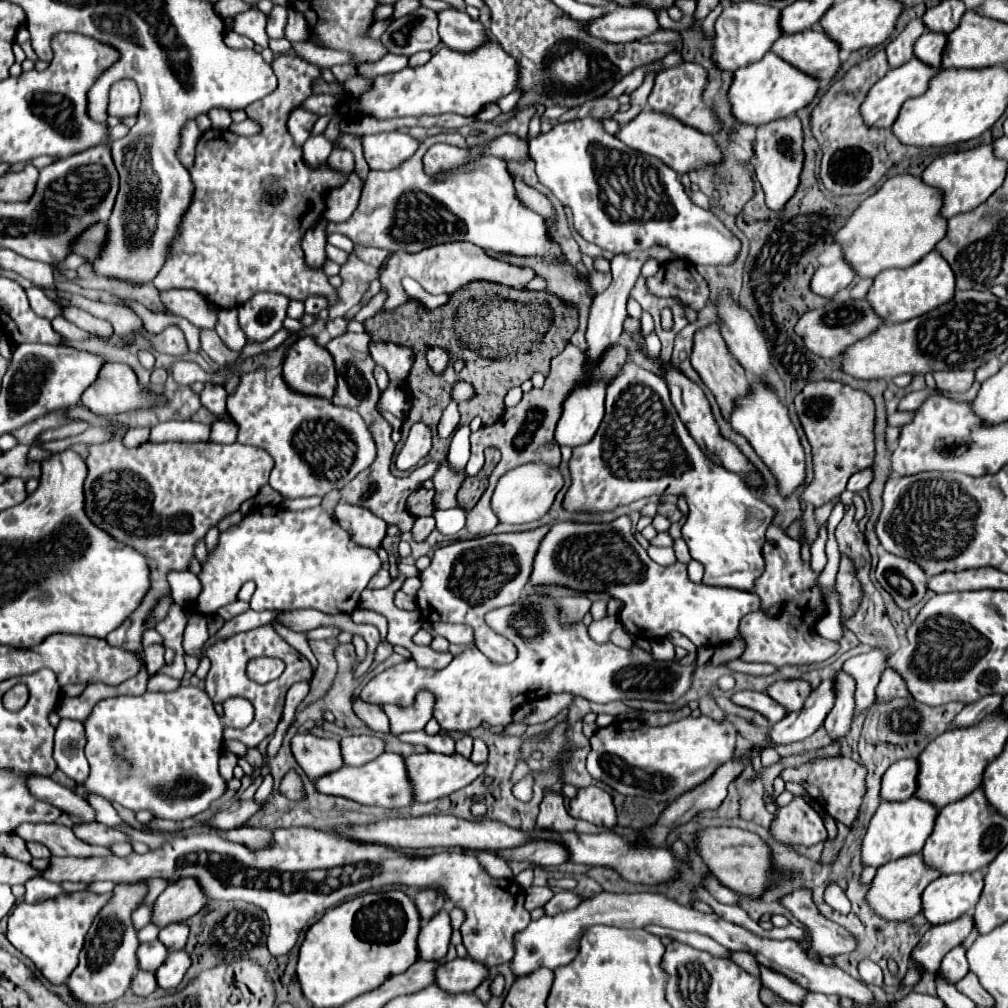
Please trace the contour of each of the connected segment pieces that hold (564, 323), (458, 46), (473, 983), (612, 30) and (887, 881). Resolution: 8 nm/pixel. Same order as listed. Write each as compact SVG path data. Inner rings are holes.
M475 282L463 290L455 290L449 294L449 302L441 308L429 310L421 306L419 300L409 298L403 306L395 310L379 310L375 316L371 316L367 322L367 332L371 334L371 340L383 340L383 342L395 342L409 346L415 354L415 362L411 368L411 374L407 376L407 386L411 390L411 410L409 416L403 422L401 428L401 441L397 443L394 457L391 463L391 472L394 476L403 478L410 475L412 470L402 472L397 469L395 461L408 436L411 426L415 422L427 424L433 433L433 444L430 454L419 463L423 466L428 461L443 462L449 452L449 440L443 440L437 436L437 424L441 418L441 412L449 404L449 394L453 390L453 384L463 380L469 382L475 390L473 398L469 402L459 402L461 422L469 424L475 416L481 416L483 424L495 424L503 416L503 398L505 392L513 386L521 386L525 380L529 380L535 372L541 372L543 376L549 374L551 360L563 352L569 338L579 326L579 314L577 310L563 302L559 296L551 292L529 292L519 294L515 288L509 286L493 286L493 292L485 292L485 286L477 286ZM427 348L461 348L459 358L465 360L465 368L457 372L443 372L435 374L427 364Z
M443 10L439 12L441 42L455 52L471 54L489 42L489 34L479 20L471 20L467 12Z
M471 956L455 958L453 962L445 962L437 970L435 984L445 992L473 992L481 982L489 978L489 968Z
M619 6L615 12L587 22L587 32L605 38L607 42L633 42L657 30L661 30L661 26L657 24L655 14L645 8Z
M909 854L899 860L893 860L877 870L877 876L867 892L867 900L871 900L871 908L879 912L879 916L887 916L887 920L909 920L921 910L921 894L923 890L939 878L941 872L935 868L927 868L921 854Z

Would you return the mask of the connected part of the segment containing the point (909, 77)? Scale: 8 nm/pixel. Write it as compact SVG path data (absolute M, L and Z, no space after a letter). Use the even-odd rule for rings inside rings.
M911 58L907 64L903 64L903 66L899 66L899 68L893 68L893 70L887 72L887 76L881 78L881 80L871 88L871 92L867 94L867 100L863 102L863 108L861 108L863 118L865 118L867 124L871 124L871 126L889 128L889 126L897 120L903 102L909 100L909 98L921 96L923 92L927 92L929 82L931 82L939 72L943 72L943 70L945 70L943 66L937 66L937 68L935 68L935 66L929 66L929 64L921 62L919 58Z

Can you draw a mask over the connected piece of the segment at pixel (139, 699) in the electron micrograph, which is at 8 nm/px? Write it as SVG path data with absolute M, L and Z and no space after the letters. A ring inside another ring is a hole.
M179 686L173 692L145 692L141 696L115 696L99 700L83 720L85 726L85 756L91 766L87 784L79 788L81 794L95 792L107 800L117 800L133 812L149 810L157 818L185 820L205 812L213 800L225 792L225 780L217 770L223 750L225 718L213 708L205 690L193 686Z

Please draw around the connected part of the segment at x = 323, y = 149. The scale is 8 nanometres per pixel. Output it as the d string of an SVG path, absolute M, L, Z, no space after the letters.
M311 136L307 144L303 144L303 154L309 166L317 166L323 160L327 160L331 150L333 150L333 144L323 136Z

